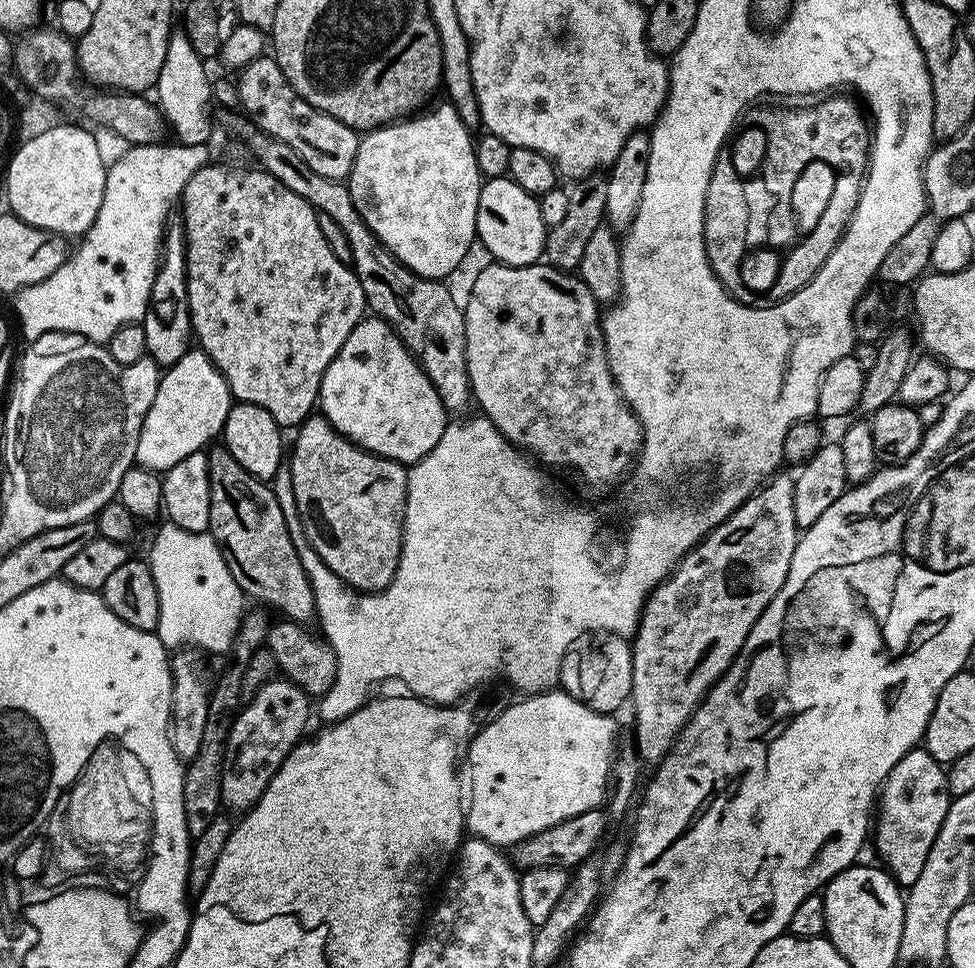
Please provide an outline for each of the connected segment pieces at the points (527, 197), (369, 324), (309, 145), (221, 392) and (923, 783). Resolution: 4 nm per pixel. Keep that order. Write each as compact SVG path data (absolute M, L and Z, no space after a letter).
M493 176L485 179L478 194L476 238L489 251L493 261L510 266L530 266L544 255L544 239L548 229L542 222L542 210L537 197L522 190L512 177Z
M375 314L365 315L364 319L358 322L358 326L350 330L350 338L342 342L342 350L338 350L334 362L326 366L318 408L324 419L331 422L357 448L364 448L376 456L396 460L405 466L411 466L426 458L426 454L430 454L430 450L438 446L438 438L442 438L450 422L450 414L442 406L442 398L438 398L434 382L430 382L422 366L413 358L387 320L381 320Z
M271 55L259 56L257 60L239 69L235 73L234 83L243 115L261 132L286 142L286 146L291 146L298 158L302 158L310 170L322 174L322 178L347 181L360 145L357 129L310 106L310 102L306 102L306 98L302 98L298 90L290 86L286 74L282 74L278 62Z
M189 347L188 352L182 354L182 358L178 358L178 362L169 364L163 369L158 382L158 394L154 394L154 402L150 402L150 410L146 410L146 418L138 434L136 464L157 474L169 472L171 468L178 466L178 462L182 462L182 458L190 458L190 454L211 445L223 433L224 423L233 403L234 397L232 391L228 389L226 378L222 378L212 359L200 347Z
M923 746L910 749L898 766L890 770L878 793L874 840L876 836L876 848L884 859L883 867L891 872L897 884L911 886L918 882L918 874L922 874L922 866L926 866L926 854L930 854L930 846L934 846L934 838L938 838L938 830L942 830L946 810L953 799L948 790L945 765L938 763Z

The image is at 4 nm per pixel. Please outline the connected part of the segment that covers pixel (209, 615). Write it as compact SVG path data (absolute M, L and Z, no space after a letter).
M171 522L156 532L146 563L158 586L158 637L169 650L195 646L205 653L231 653L232 643L240 629L240 588L233 583L218 542L209 531L191 532Z

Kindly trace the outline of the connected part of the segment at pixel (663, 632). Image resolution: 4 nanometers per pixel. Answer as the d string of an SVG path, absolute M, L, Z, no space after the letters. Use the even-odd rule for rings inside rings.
M777 474L767 481L756 491L756 494L749 498L745 504L738 506L734 514L730 514L717 528L713 528L696 547L687 552L680 563L668 573L666 579L655 585L647 593L640 612L640 625L636 628L636 637L631 637L630 643L633 654L633 688L630 699L630 709L636 715L636 744L634 751L645 765L655 766L664 759L664 755L672 749L672 743L679 736L687 724L688 719L696 713L697 706L704 701L706 694L724 677L725 670L734 662L736 655L742 650L754 622L758 622L760 615L770 606L770 602L782 590L786 582L786 574L790 574L790 558L794 558L798 529L794 522L794 479L791 475L783 476Z

